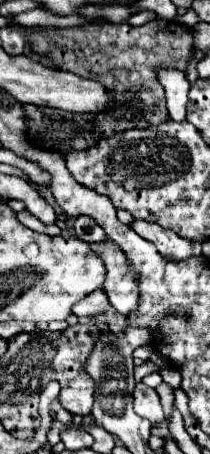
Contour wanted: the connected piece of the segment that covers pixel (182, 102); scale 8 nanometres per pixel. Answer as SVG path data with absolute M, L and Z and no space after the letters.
M157 67L155 69L159 83L165 89L167 109L173 121L185 121L185 105L187 105L187 93L189 93L189 81L183 71L169 69L169 67Z

